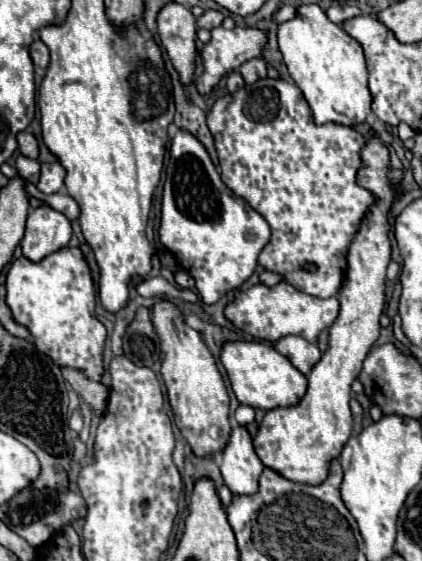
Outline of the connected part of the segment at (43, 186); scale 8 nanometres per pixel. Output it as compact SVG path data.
M60 161L54 163L42 163L42 171L40 171L40 181L38 181L38 189L42 193L58 193L58 189L64 187L64 167L60 165Z

